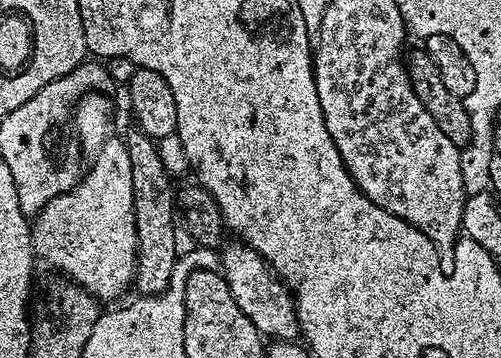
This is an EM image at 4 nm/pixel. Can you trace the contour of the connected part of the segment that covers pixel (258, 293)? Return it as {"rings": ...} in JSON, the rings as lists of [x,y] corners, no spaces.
{"rings":[[[239,240],[230,242],[219,251],[218,269],[224,275],[226,284],[230,288],[230,296],[234,296],[234,304],[238,304],[242,312],[246,312],[246,320],[250,320],[250,324],[254,324],[254,328],[258,328],[258,332],[265,339],[281,342],[299,339],[300,325],[296,315],[296,299],[292,291],[272,271],[267,260],[258,251],[245,246]]]}

